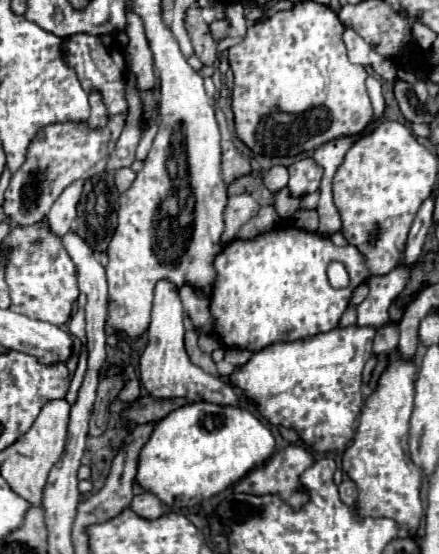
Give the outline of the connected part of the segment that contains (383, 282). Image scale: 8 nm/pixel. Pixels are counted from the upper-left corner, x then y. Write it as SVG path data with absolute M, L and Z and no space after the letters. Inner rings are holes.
M400 264L390 274L370 276L368 278L370 294L366 296L366 300L360 306L356 306L358 326L374 326L374 328L380 328L380 326L388 324L388 320L390 320L388 318L390 304L406 288L406 284L410 280L410 272L412 272L410 266Z

